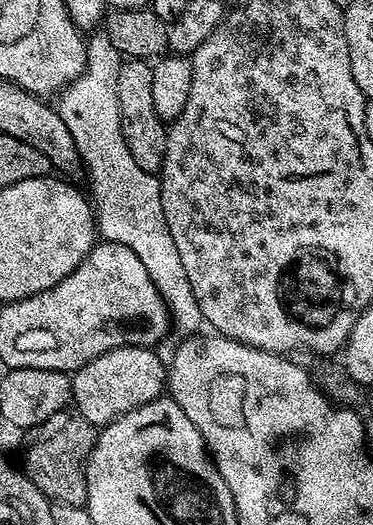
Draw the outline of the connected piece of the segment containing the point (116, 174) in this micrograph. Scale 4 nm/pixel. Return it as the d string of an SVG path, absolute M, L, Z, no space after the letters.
M103 31L92 34L87 41L85 69L66 85L59 94L55 108L58 115L67 123L67 131L71 131L71 139L81 156L84 172L89 172L89 181L93 184L91 201L95 206L95 229L104 240L123 243L123 247L131 247L135 255L139 255L139 263L147 267L147 275L161 292L165 305L171 314L171 325L181 335L193 335L202 328L203 318L199 311L199 303L191 291L191 283L187 283L187 271L183 271L183 263L179 259L179 251L175 251L175 243L165 226L161 210L161 183L154 174L143 171L139 163L135 163L131 151L127 151L127 143L123 139L123 127L119 119L119 67L123 60L120 51L111 43L111 39Z

